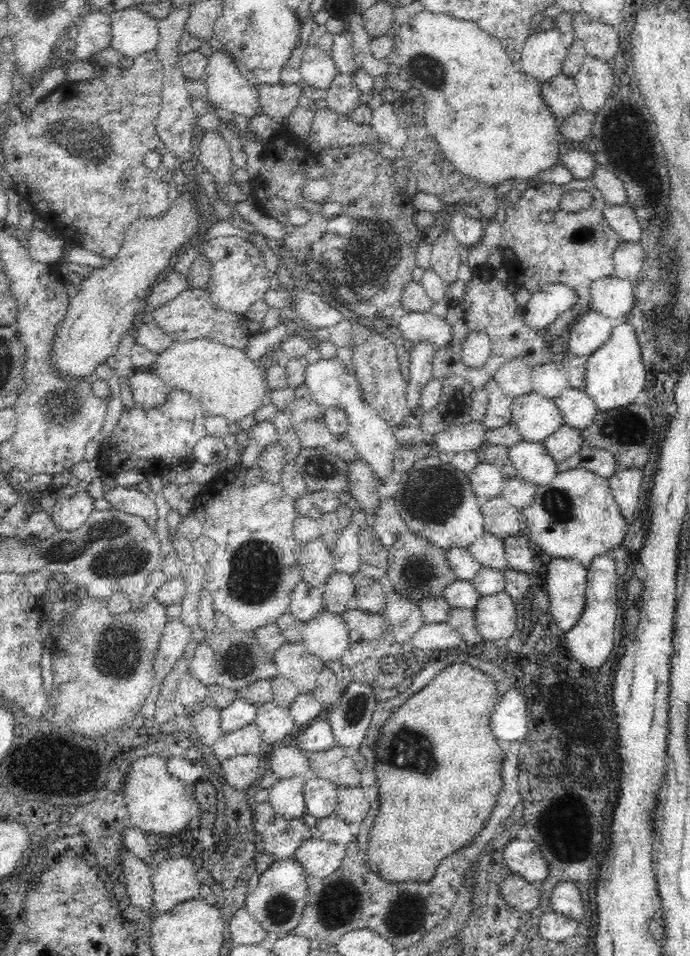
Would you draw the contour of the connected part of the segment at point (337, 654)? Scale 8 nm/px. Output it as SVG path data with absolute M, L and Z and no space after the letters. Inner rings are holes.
M324 610L305 623L302 641L322 662L340 660L350 642L348 625L341 615Z

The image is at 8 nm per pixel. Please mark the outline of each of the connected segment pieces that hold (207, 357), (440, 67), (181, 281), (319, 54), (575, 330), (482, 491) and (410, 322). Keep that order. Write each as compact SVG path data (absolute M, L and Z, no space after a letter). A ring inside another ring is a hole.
M206 337L184 342L173 341L166 350L158 354L151 369L168 386L168 389L188 392L192 398L198 399L203 404L206 415L226 417L230 424L256 412L267 403L270 392L260 368L247 357L244 350L220 344Z
M426 9L411 16L406 22L403 22L397 28L396 34L400 37L400 40L394 44L395 53L398 55L397 63L401 68L399 75L411 84L413 93L422 94L425 98L424 116L429 133L434 136L442 152L453 165L453 168L459 173L462 173L462 176L476 179L476 181L488 185L499 185L509 178L513 178L514 180L516 178L531 179L533 183L533 178L539 172L560 164L561 159L559 155L562 155L560 152L565 151L563 150L565 145L561 143L562 136L559 132L560 120L552 114L550 107L544 102L543 96L541 95L541 83L534 79L533 76L519 69L518 64L507 56L506 49L500 39L488 34L472 20L460 20L446 13L436 14Z
M169 269L169 271L152 286L150 296L148 296L147 299L148 304L143 312L145 318L141 322L146 324L149 317L153 319L152 312L154 312L156 308L160 308L160 306L164 306L166 302L176 299L176 296L187 288L187 276Z
M318 45L306 47L300 68L302 85L326 90L338 70L333 59Z
M590 309L571 326L568 348L576 356L589 357L609 339L612 328L608 317Z
M484 460L474 467L469 477L478 504L483 505L491 498L501 494L505 480L498 466Z
M405 312L404 316L397 322L392 324L396 328L396 332L400 334L398 338L406 338L406 340L412 340L414 343L420 341L428 341L428 343L434 344L436 350L442 347L447 347L447 344L452 338L452 327L445 321L444 317L434 316L428 312Z

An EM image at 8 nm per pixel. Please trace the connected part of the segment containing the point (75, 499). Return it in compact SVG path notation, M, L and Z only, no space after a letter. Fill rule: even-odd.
M86 490L80 491L72 497L59 498L49 515L57 530L78 530L95 509L93 502Z

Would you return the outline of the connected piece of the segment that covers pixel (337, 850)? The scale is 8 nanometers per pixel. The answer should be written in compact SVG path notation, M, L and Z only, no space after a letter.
M310 836L296 849L293 857L309 879L319 880L340 868L345 854L344 846Z

